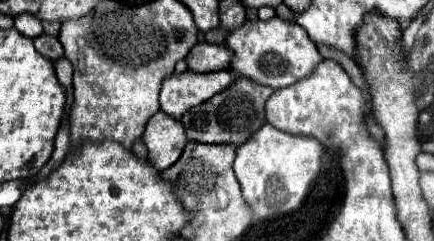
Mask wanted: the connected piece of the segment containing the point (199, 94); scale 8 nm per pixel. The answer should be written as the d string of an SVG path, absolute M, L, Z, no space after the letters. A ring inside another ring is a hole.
M185 71L179 75L165 77L159 97L161 109L171 117L181 117L187 109L227 89L233 81L235 75L231 71L213 71L213 73Z

